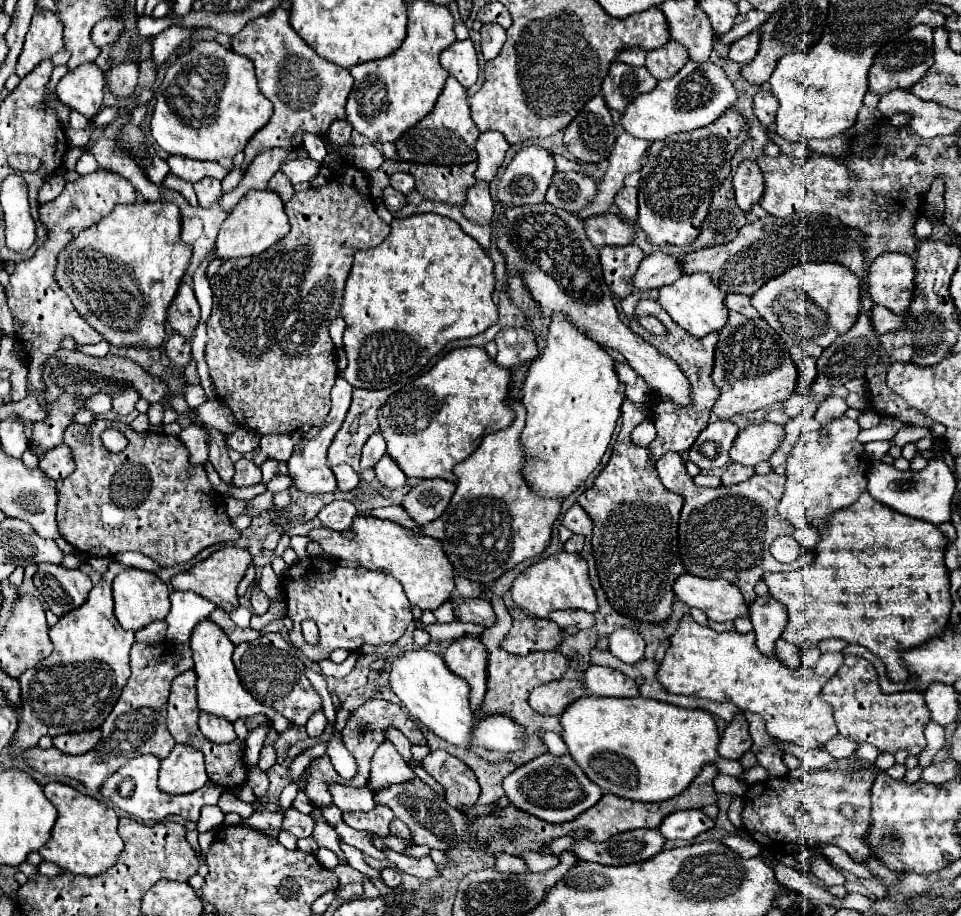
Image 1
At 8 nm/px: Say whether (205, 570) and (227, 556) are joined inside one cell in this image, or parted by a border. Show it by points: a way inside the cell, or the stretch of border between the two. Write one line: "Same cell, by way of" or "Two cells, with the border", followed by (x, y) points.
Same cell, by way of (219, 571)

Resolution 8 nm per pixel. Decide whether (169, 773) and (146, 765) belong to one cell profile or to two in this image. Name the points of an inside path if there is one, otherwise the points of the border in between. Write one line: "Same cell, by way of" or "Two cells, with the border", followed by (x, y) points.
Two cells, with the border (161, 760), (158, 787), (164, 793), (169, 793), (173, 796), (185, 795), (205, 786)

